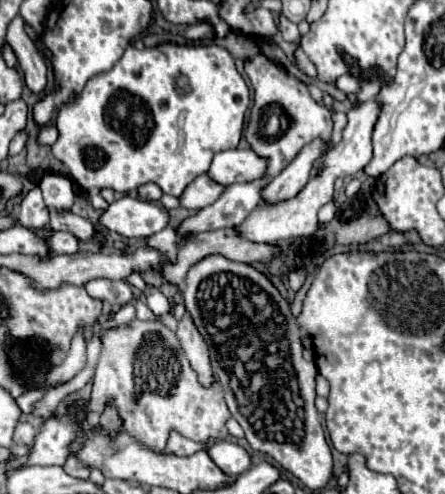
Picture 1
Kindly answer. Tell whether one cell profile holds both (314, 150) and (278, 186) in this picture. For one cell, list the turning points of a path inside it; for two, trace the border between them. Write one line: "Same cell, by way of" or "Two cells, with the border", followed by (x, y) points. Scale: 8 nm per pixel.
Same cell, by way of (293, 169)

